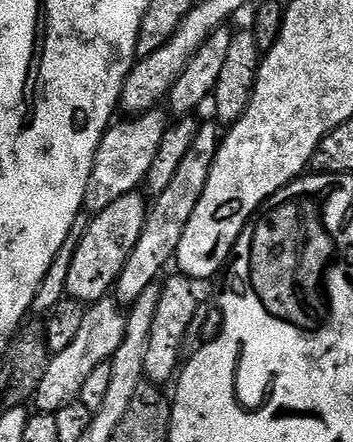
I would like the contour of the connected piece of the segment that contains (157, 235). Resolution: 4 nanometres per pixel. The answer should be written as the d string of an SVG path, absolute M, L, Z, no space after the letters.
M195 148L184 156L184 164L176 168L176 176L172 176L172 184L164 188L162 194L153 199L146 215L146 227L132 252L132 256L124 264L116 283L116 298L123 307L133 306L140 296L144 296L144 288L148 284L159 281L163 277L162 269L175 261L180 240L184 236L184 228L188 228L188 220L192 220L192 212L196 212L196 204L200 204L200 196L204 196L204 184L210 179L211 151Z

